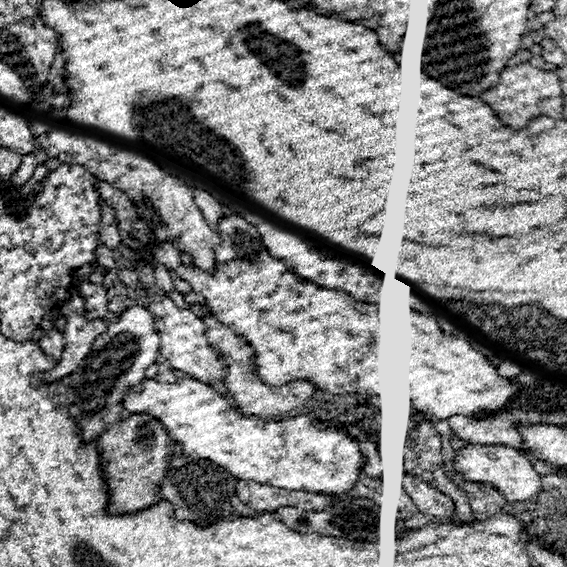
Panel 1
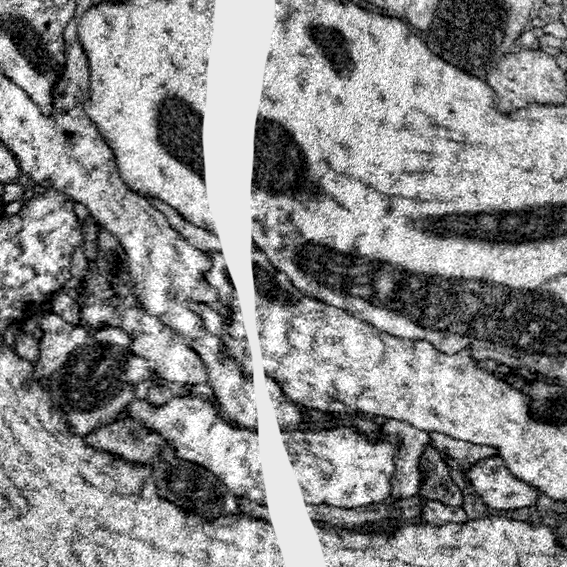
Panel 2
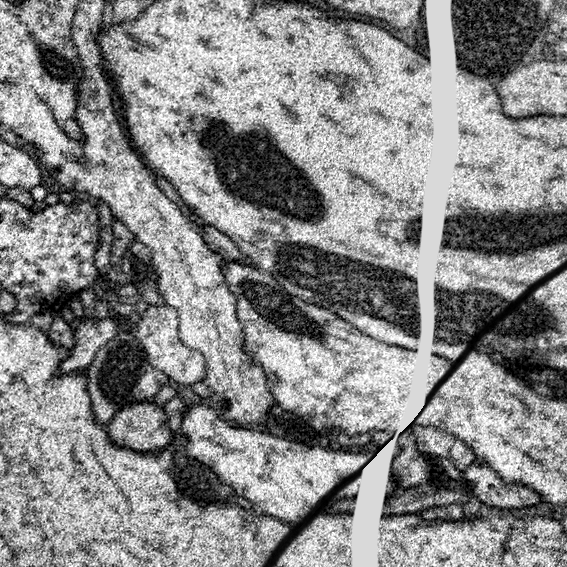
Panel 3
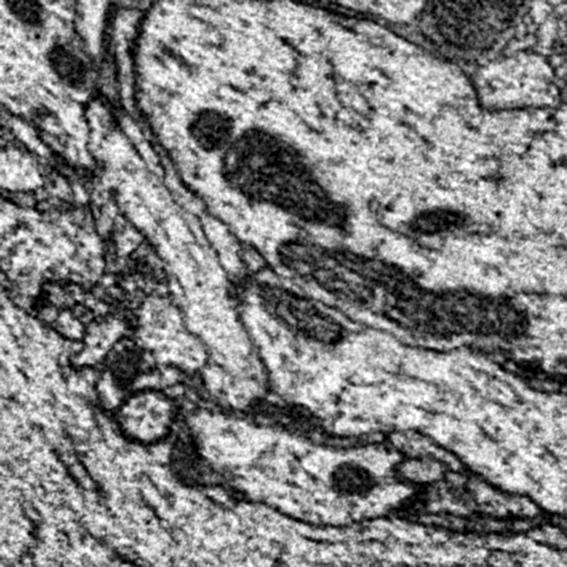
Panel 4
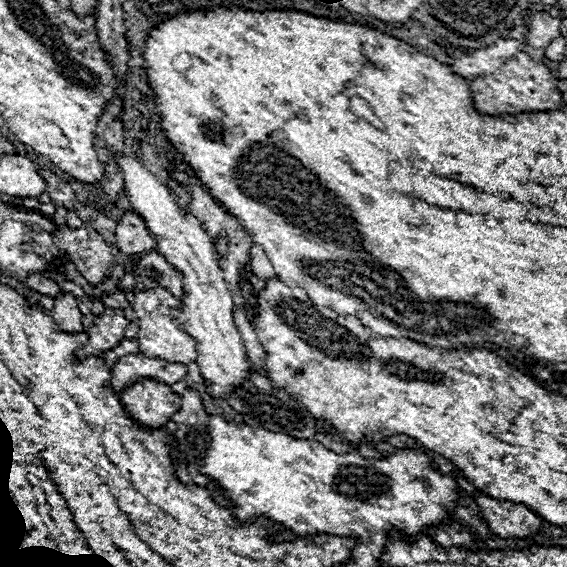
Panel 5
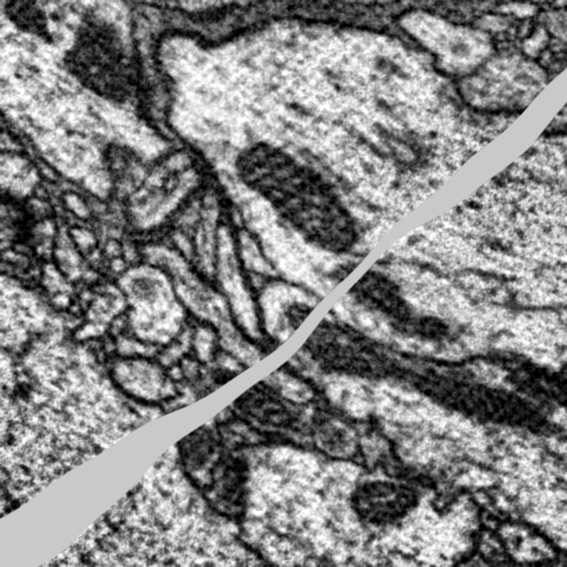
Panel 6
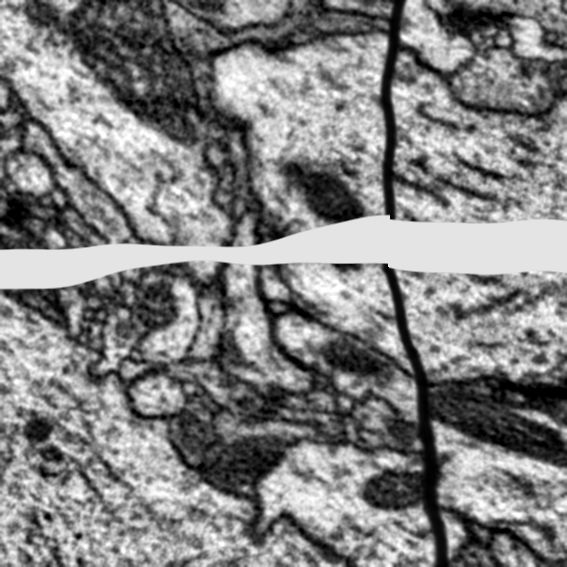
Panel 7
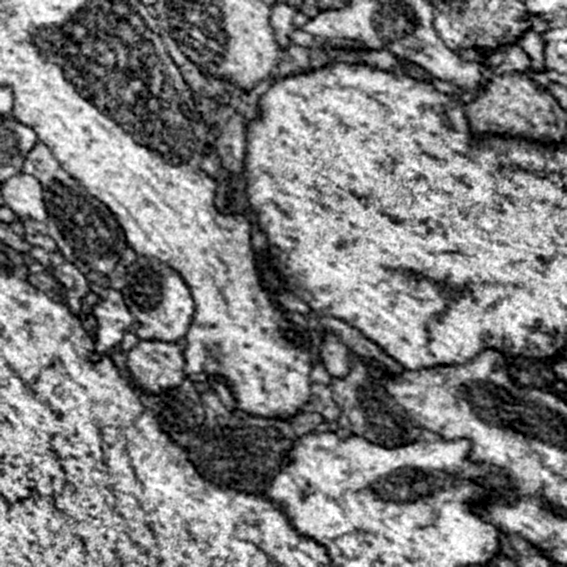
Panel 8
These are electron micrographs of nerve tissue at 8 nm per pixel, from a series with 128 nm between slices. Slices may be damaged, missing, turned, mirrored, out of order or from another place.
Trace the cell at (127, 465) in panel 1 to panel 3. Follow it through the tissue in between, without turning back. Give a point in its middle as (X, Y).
(142, 428)

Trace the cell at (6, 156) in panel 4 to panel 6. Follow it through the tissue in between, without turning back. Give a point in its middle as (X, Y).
(12, 172)

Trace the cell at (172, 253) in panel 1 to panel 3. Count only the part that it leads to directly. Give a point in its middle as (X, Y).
(317, 365)

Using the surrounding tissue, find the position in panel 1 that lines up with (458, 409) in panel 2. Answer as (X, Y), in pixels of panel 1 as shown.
(469, 394)

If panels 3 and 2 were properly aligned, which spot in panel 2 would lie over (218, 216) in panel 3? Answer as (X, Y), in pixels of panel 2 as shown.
(205, 215)

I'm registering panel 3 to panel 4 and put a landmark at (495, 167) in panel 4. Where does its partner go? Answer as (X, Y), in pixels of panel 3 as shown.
(514, 175)

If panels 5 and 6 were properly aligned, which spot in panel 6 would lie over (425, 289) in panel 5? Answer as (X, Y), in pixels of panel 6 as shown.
(430, 296)

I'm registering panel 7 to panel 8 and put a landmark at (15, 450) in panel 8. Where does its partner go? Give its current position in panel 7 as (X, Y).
(20, 472)

